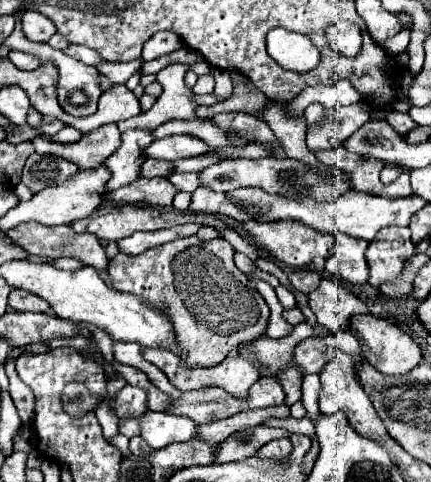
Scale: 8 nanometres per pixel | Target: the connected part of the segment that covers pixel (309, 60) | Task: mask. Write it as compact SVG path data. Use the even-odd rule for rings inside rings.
M274 28L267 35L266 49L282 68L294 72L308 72L320 62L320 52L306 36L284 28Z

